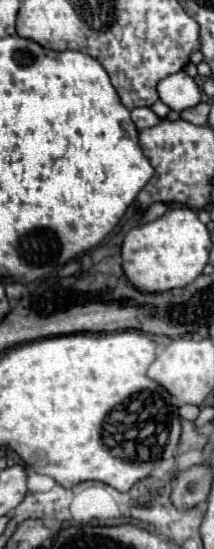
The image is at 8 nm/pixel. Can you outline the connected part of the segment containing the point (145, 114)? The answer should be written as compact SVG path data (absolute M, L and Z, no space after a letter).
M133 108L133 110L131 110L131 120L135 122L135 126L137 126L139 130L157 126L157 124L161 122L161 118L159 118L151 108Z

